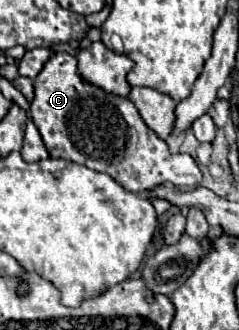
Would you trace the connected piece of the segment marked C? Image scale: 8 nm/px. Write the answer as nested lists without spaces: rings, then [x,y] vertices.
[[[54,53],[34,79],[34,101],[30,115],[44,139],[50,157],[68,159],[94,171],[112,175],[122,187],[134,193],[150,191],[164,183],[196,187],[202,171],[190,153],[172,153],[140,117],[126,97],[110,95],[78,75],[72,53]]]

